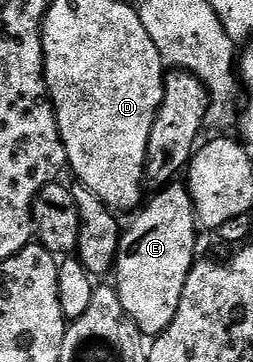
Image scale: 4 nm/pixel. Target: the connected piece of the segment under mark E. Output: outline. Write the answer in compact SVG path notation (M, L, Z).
M178 181L170 183L162 190L153 192L134 217L135 219L130 223L130 228L127 231L125 228L121 232L118 241L116 260L118 283L116 282L116 290L124 313L136 323L146 337L157 337L162 334L164 329L168 329L168 325L172 325L172 317L176 317L176 309L180 309L180 297L184 293L188 273L193 269L196 262L194 254L198 251L200 224L194 215L194 202L189 190Z

